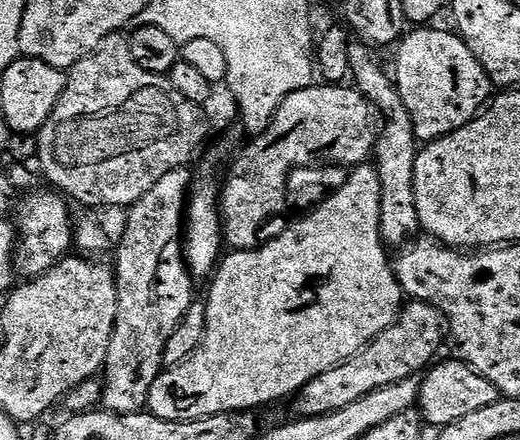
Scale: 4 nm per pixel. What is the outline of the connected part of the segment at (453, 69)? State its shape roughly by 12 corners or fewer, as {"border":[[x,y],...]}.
{"border":[[417,27],[395,49],[421,139],[471,123],[489,76],[456,32]]}

